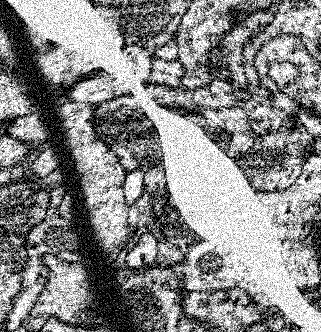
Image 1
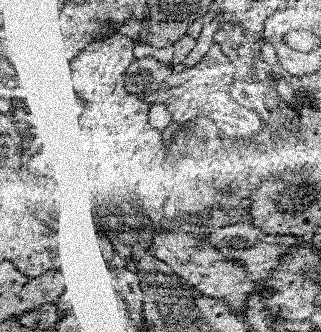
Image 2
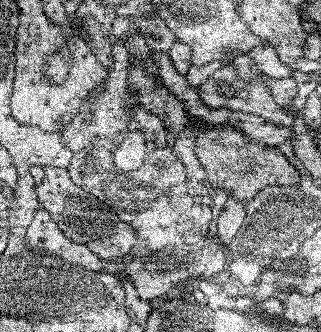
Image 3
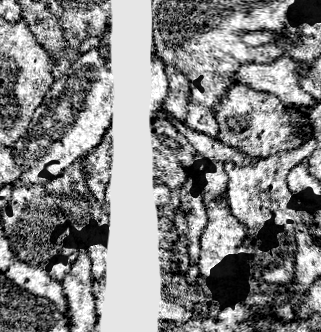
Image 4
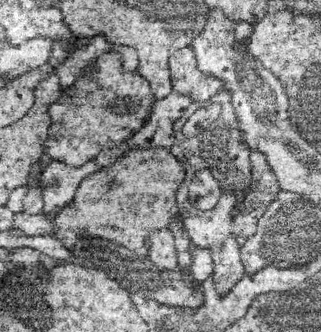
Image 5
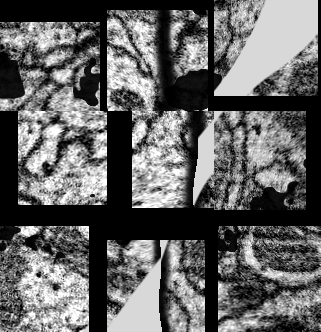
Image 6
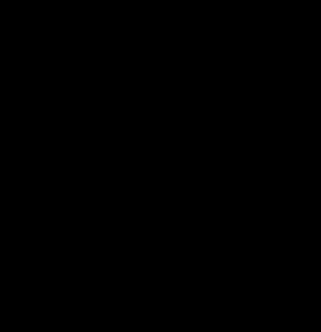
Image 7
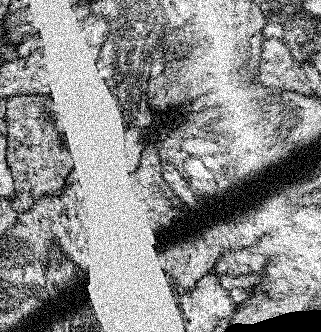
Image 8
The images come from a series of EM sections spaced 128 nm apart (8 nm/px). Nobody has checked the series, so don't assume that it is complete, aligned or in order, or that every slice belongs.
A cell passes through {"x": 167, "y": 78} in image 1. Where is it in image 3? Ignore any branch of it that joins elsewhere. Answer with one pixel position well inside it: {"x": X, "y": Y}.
{"x": 179, "y": 54}

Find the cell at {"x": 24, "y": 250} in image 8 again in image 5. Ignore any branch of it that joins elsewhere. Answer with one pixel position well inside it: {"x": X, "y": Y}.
{"x": 126, "y": 204}

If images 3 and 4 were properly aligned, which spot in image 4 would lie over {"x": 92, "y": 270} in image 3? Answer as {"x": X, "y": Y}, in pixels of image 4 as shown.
{"x": 35, "y": 293}

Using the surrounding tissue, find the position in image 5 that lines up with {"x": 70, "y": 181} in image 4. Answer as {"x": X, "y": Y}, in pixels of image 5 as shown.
{"x": 258, "y": 181}

